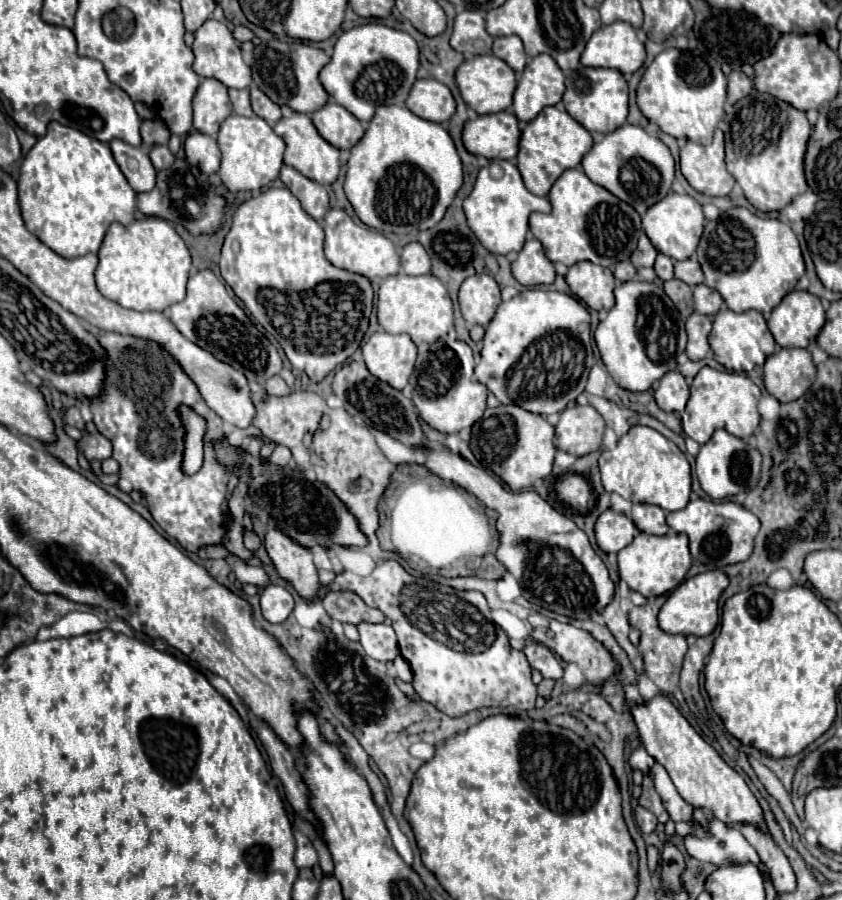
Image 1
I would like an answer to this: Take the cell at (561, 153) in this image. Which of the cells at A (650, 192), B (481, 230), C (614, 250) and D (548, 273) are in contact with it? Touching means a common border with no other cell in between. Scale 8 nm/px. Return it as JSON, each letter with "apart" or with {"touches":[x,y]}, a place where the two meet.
{"A":{"touches":[585,153]},"B":{"touches":[525,184]},"C":{"touches":[559,176]},"D":"apart"}

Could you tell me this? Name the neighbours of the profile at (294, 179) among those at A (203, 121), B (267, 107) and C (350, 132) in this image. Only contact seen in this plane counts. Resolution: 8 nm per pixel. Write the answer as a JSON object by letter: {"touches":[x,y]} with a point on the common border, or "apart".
{"A":"apart","B":"apart","C":"apart"}

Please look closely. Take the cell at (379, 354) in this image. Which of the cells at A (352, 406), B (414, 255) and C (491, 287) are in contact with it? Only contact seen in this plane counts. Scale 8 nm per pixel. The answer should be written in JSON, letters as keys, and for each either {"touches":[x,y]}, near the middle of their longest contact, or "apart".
{"A":{"touches":[377,377]},"B":"apart","C":"apart"}

